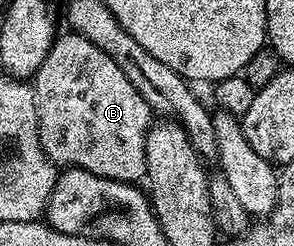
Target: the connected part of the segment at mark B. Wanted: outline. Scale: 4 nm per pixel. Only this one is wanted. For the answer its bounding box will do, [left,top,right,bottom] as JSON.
[31,32,151,183]

